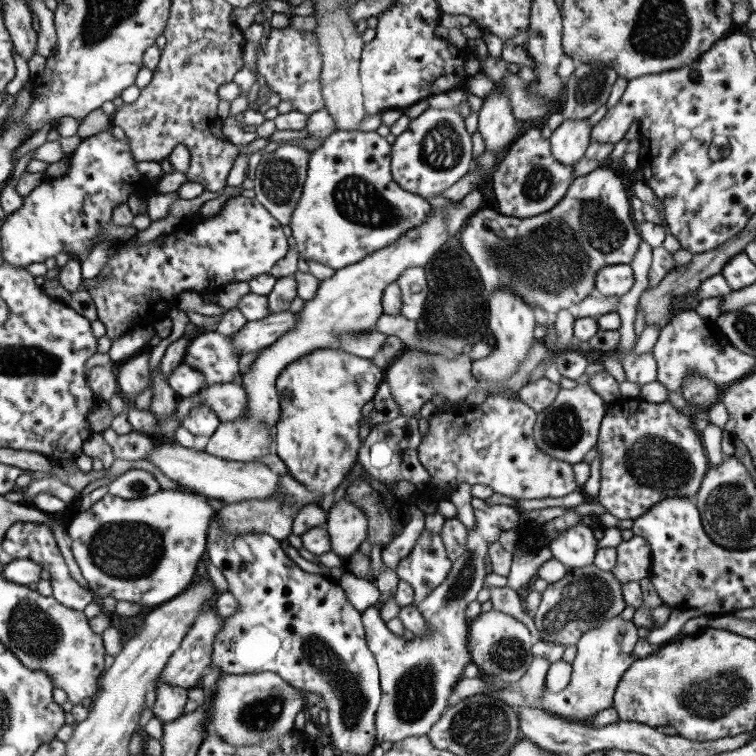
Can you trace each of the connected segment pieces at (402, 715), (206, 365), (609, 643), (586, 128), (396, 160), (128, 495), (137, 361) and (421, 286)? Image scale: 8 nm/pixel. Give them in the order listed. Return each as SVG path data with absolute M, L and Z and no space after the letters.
M477 498L470 499L470 506L473 518L475 518L475 527L471 531L467 531L465 551L459 555L456 561L451 562L451 569L449 569L445 580L416 604L416 609L421 618L425 620L425 627L427 627L429 634L419 636L419 638L408 635L402 639L397 639L394 638L393 634L388 634L385 623L381 620L378 605L371 605L360 613L365 642L378 668L380 701L374 714L374 733L377 744L380 742L394 743L403 740L403 738L426 735L446 709L447 699L452 687L462 677L463 668L471 662L466 647L468 619L465 616L465 607L475 600L477 592L482 587L483 578L486 576L484 559L487 556L487 545L495 542L501 532L515 529L518 526L520 514L512 506L505 506L505 504L487 505L485 500L478 500Z
M204 331L199 333L188 345L183 355L182 362L194 368L203 375L203 388L206 389L217 383L233 383L241 378L237 369L238 354L232 349L232 342L226 335L217 331Z
M619 615L601 621L597 629L585 631L576 643L567 686L559 692L540 692L539 708L567 721L589 722L598 712L611 707L616 684L636 659L632 655L634 645L639 640L636 632L632 622L620 619Z
M588 118L563 119L548 139L551 158L557 164L576 164L590 144L591 132Z
M427 107L409 121L406 129L395 137L390 146L392 179L399 188L425 200L437 196L442 190L455 184L469 170L471 135L465 131L465 124L458 108Z
M128 469L109 483L107 494L122 500L144 498L160 490L158 480L148 471Z
M154 334L146 343L146 347L129 357L127 364L118 372L116 376L116 383L120 394L127 394L129 397L134 398L144 388L147 388L149 382L149 352L155 344L159 342L159 338Z
M413 266L403 270L396 278L395 284L400 290L399 315L415 322L423 310L425 296L427 296L427 280L423 268Z

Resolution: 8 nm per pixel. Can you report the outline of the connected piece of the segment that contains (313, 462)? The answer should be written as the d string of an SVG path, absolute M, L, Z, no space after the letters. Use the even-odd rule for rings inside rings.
M313 349L311 353L306 354L296 361L290 362L289 365L284 366L278 374L275 381L276 397L279 403L280 413L274 426L274 444L276 450L276 455L282 460L283 464L286 466L287 474L291 475L307 492L315 494L317 501L319 503L321 499L335 490L339 483L348 475L350 468L357 462L356 452L360 447L359 437L357 438L357 428L355 426L355 418L359 416L361 412L361 406L365 404L365 400L369 402L373 395L375 394L375 388L377 385L383 381L384 373L379 370L377 366L372 365L372 362L366 358L361 358L360 356L353 356L353 354L346 353L341 349Z

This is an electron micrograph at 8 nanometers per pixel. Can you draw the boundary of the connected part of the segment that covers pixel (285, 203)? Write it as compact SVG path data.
M291 141L281 142L262 150L252 180L254 198L281 225L289 224L291 211L299 200L306 179L310 156L307 150L291 143Z

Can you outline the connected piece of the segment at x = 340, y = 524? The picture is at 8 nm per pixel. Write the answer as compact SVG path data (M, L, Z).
M342 497L339 502L335 502L329 511L326 513L325 531L329 536L329 552L337 554L339 560L345 562L355 550L358 550L359 545L365 540L367 535L367 520L365 514L357 506L353 506L347 498Z

